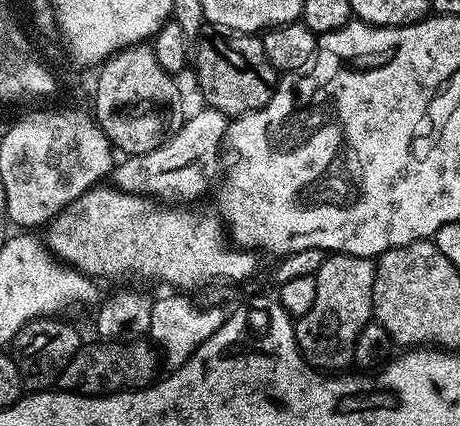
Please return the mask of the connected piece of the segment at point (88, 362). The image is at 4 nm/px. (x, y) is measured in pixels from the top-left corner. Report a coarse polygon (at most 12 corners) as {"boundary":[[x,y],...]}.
{"boundary":[[144,341],[81,346],[59,390],[115,395],[157,378]]}

